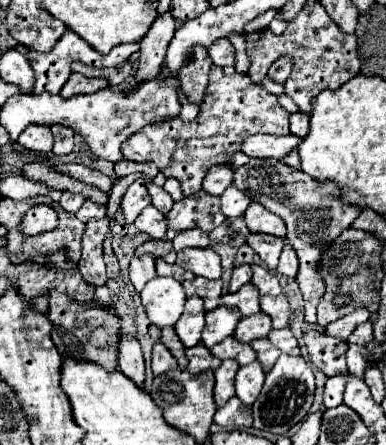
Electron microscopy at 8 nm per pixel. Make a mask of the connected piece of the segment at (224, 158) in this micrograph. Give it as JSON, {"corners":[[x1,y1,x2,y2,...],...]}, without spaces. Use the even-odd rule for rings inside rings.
{"corners":[[219,66,209,72,209,86,201,104,199,116,185,124,179,118,153,124,123,142,123,158,135,162,155,162,155,166,165,174,181,182,183,196,191,196,201,190,201,182,207,170,215,164,231,164,235,152,251,134,289,134,289,112,279,104,279,100,269,94,259,84,253,84,247,74,225,76]]}

